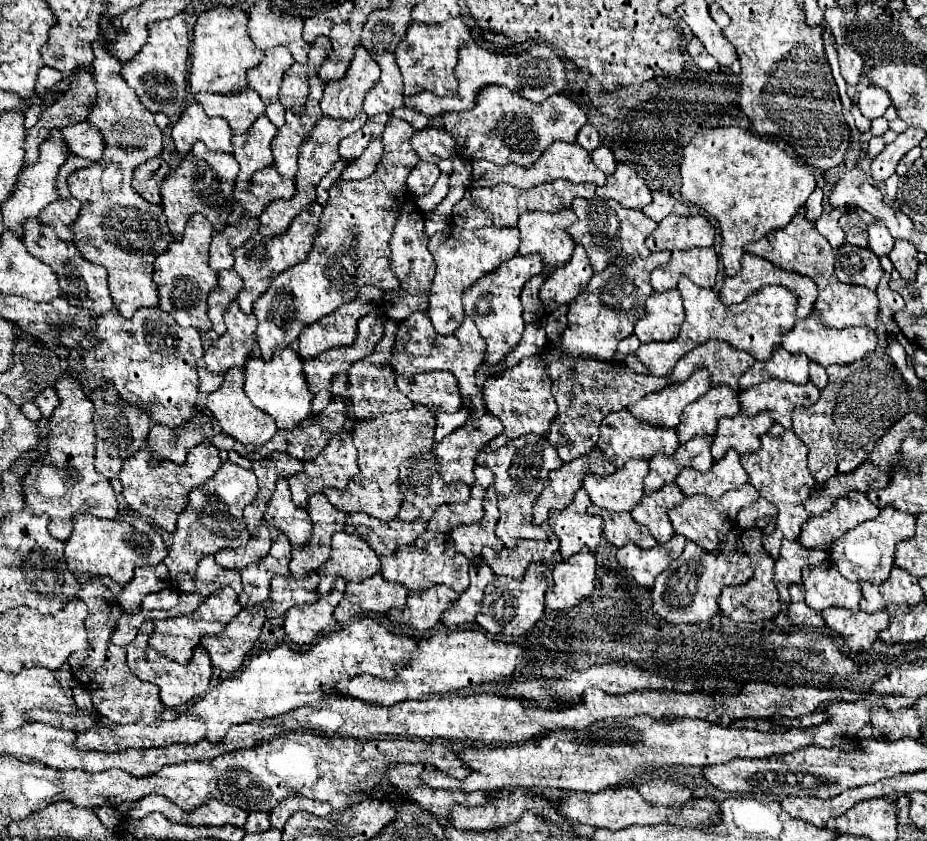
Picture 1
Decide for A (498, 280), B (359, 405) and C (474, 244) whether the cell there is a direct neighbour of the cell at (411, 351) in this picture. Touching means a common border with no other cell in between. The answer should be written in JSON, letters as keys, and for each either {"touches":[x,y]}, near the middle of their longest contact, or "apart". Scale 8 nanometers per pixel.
{"A":{"touches":[480,335]},"B":{"touches":[392,350]},"C":{"touches":[438,331]}}

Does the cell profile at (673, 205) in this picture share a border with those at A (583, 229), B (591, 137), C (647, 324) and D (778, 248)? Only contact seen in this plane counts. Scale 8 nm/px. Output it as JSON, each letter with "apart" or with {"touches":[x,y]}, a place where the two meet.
{"A":{"touches":[648,217]},"B":"apart","C":"apart","D":"apart"}

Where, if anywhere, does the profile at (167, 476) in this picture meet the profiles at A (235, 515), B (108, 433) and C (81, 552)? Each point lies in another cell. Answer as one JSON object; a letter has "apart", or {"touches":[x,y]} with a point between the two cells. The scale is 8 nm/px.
{"A":{"touches":[191,491]},"B":{"touches":[128,458]},"C":{"touches":[144,518]}}

